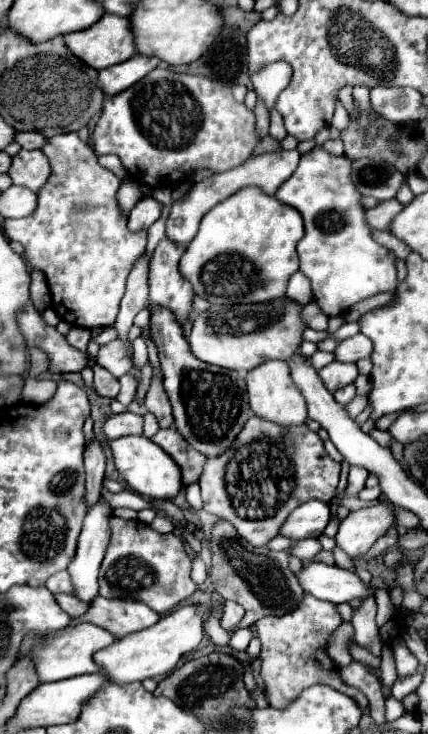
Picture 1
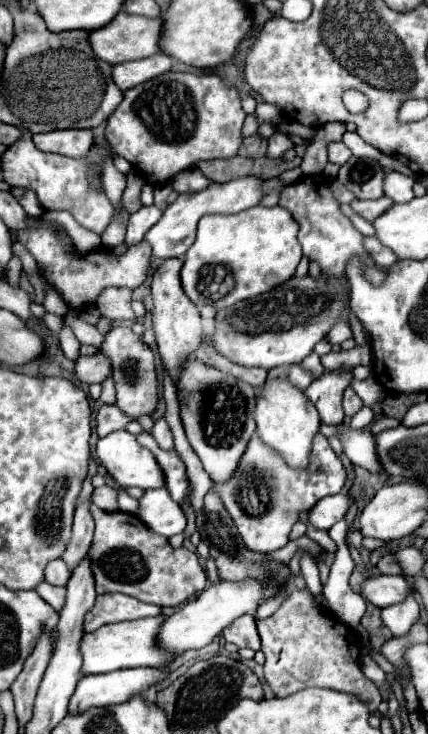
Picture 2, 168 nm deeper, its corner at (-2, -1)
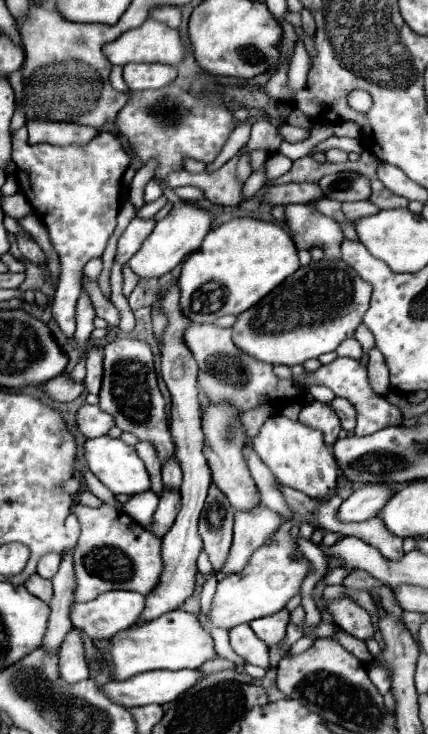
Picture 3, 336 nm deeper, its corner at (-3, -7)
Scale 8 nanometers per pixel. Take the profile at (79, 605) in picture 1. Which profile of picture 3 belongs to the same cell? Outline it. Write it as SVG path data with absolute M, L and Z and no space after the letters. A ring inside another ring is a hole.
M32 574L32 576L24 582L24 586L26 586L26 590L28 590L30 594L38 596L40 600L44 600L44 602L50 602L50 600L52 600L52 582L50 582L50 580L46 580L46 578L38 576L38 574Z

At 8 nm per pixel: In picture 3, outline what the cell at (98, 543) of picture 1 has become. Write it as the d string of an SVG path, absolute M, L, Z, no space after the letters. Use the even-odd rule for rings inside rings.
M70 630L60 646L60 676L70 684L90 676L84 656L84 642L78 630Z

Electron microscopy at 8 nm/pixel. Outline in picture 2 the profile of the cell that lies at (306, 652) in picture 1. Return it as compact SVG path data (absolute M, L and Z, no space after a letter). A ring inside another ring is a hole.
M295 588L273 616L257 622L257 630L265 654L265 680L277 698L285 698L309 686L321 686L355 694L371 712L379 708L379 690L359 668L359 632L335 616L321 612L309 588Z

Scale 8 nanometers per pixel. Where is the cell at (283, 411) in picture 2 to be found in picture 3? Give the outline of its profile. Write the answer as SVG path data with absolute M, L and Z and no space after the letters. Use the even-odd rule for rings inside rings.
M274 416L266 420L260 434L252 442L256 454L272 470L280 484L300 490L314 500L324 500L326 496L336 492L338 464L332 456L332 450L324 444L320 432L316 432L314 428L308 428L284 416Z

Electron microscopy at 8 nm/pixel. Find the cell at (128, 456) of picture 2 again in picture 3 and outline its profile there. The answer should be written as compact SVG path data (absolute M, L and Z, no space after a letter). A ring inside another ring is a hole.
M92 438L84 444L84 458L88 462L90 472L112 492L112 494L136 494L150 490L150 476L146 472L144 462L138 458L136 450L124 444L120 438Z

